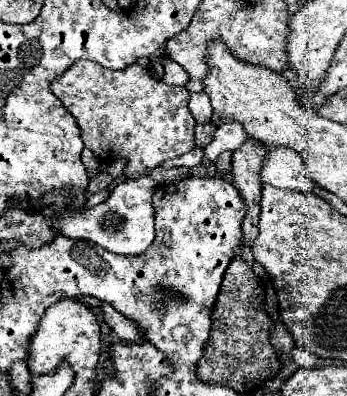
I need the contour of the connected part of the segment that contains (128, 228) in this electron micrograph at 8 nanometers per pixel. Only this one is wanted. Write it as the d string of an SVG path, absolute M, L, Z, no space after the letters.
M148 175L138 179L126 179L118 183L110 191L110 197L100 205L88 207L84 211L72 211L70 207L54 211L50 219L52 229L58 235L64 235L72 241L86 239L118 255L140 255L154 241L154 207L152 207L154 189L156 181Z

